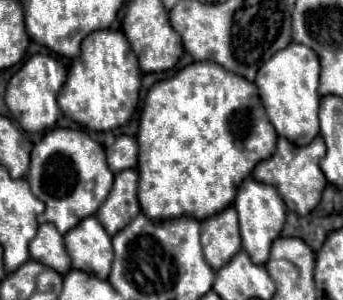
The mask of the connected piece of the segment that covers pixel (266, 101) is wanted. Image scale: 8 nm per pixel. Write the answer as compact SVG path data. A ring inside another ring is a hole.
M291 42L287 48L279 50L273 58L269 58L257 74L259 98L265 106L265 112L275 126L277 134L287 138L295 146L307 146L319 134L319 58L317 54L297 42Z

